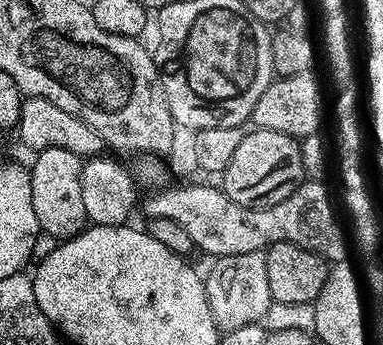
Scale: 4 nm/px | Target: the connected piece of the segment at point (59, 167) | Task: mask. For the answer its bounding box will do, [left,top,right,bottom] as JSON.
[28,148,88,240]

